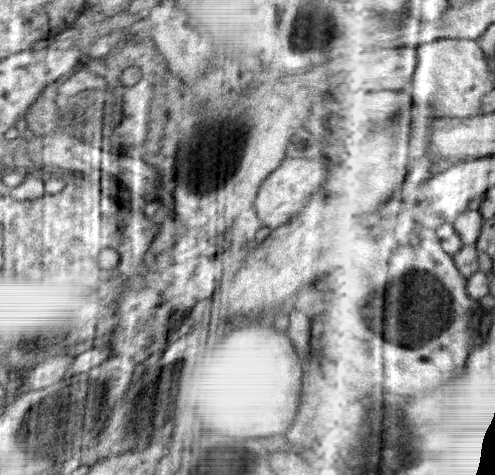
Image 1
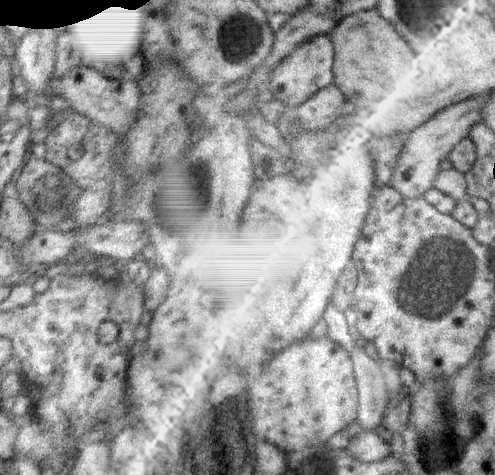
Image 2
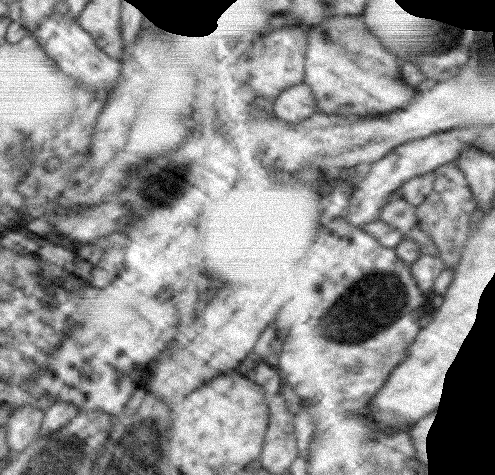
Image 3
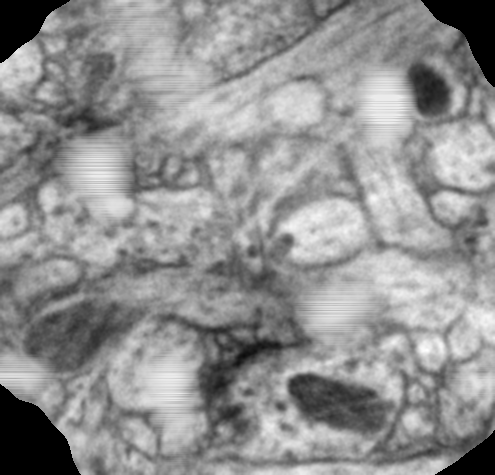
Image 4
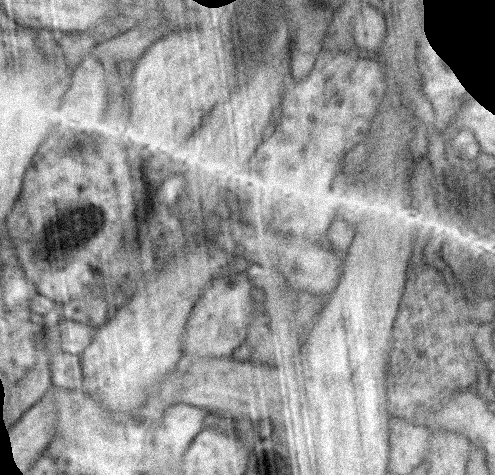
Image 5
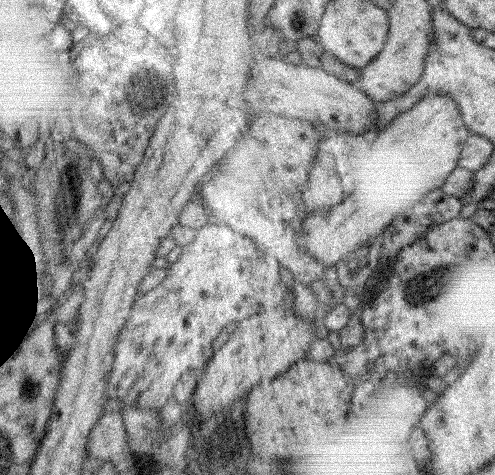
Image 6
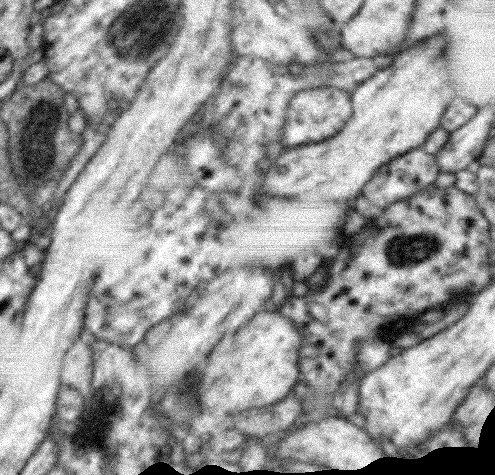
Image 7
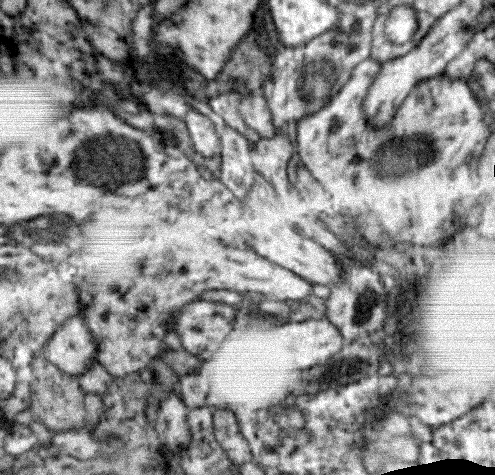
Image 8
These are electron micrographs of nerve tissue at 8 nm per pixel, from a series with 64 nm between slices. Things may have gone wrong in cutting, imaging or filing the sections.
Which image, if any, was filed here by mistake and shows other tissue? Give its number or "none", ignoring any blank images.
8

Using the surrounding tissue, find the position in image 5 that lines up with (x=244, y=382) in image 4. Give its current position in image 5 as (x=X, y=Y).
(x=120, y=170)

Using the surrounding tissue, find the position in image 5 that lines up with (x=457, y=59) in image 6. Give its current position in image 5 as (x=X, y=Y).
(x=115, y=461)

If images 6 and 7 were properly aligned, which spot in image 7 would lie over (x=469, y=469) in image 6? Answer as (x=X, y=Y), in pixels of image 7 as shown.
(x=420, y=424)

